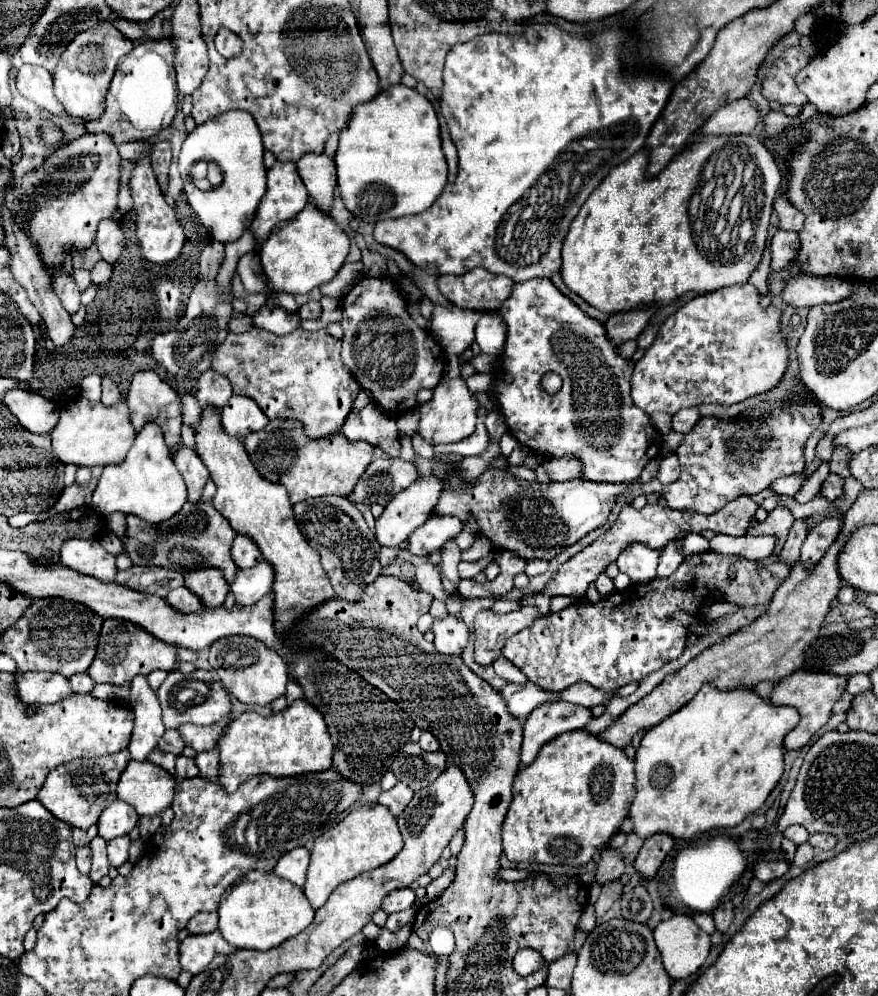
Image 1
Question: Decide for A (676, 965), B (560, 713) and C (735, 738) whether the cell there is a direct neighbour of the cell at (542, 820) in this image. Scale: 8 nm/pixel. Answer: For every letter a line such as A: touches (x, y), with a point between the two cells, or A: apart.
A: apart
B: touches (547, 742)
C: touches (635, 787)

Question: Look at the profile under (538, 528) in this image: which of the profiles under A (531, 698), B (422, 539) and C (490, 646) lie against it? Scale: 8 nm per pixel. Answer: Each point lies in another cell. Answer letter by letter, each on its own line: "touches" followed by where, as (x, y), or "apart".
A: apart
B: touches (451, 514)
C: apart

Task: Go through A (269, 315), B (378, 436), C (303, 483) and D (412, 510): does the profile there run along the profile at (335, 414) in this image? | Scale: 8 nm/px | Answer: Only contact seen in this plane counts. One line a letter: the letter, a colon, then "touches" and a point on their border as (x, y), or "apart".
A: touches (273, 333)
B: touches (345, 419)
C: touches (303, 427)
D: apart

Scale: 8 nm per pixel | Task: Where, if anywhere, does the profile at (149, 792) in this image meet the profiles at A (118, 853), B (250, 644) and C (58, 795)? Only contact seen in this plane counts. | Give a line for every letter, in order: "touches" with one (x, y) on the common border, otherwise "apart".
A: apart
B: apart
C: touches (119, 777)

